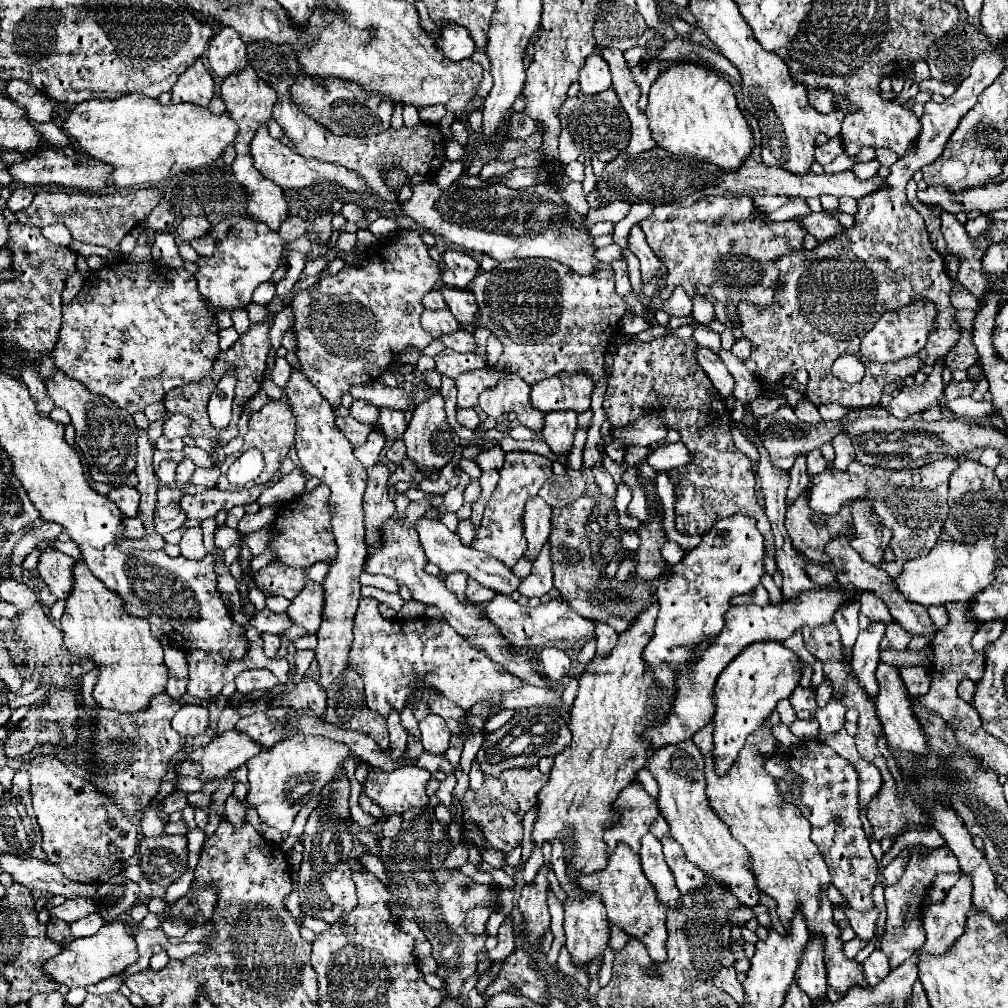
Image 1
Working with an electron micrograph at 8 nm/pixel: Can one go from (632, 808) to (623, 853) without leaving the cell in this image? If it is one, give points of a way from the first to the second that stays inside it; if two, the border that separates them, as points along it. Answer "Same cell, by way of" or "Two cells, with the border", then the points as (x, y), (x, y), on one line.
Two cells, with the border (610, 853), (613, 853), (615, 851), (615, 848), (618, 846), (618, 843), (628, 844), (631, 847), (631, 850), (633, 850), (633, 852), (638, 853)

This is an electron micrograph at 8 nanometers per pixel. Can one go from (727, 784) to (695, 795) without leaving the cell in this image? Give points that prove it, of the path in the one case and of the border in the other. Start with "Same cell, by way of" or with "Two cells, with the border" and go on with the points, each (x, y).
Two cells, with the border (692, 739), (704, 756), (705, 767), (703, 772), (709, 804), (717, 813), (717, 816), (727, 824), (731, 834), (747, 849), (749, 861)

